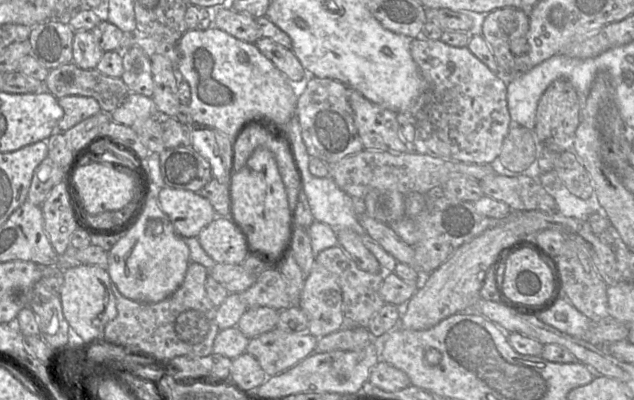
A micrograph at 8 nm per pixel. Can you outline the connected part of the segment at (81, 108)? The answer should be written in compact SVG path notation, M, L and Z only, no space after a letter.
M65 96L58 99L64 116L57 124L57 131L65 132L81 121L98 114L101 108L96 99L84 96Z

